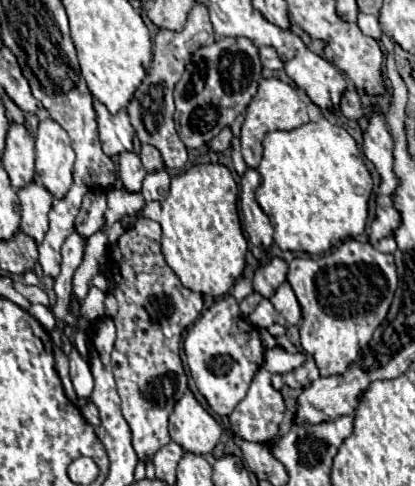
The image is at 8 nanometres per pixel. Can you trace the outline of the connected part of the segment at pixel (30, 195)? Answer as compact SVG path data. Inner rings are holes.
M34 179L28 187L18 191L20 207L22 207L22 225L20 229L36 241L36 245L42 243L46 229L48 229L48 213L52 205L52 195L44 189L44 185L36 183Z

